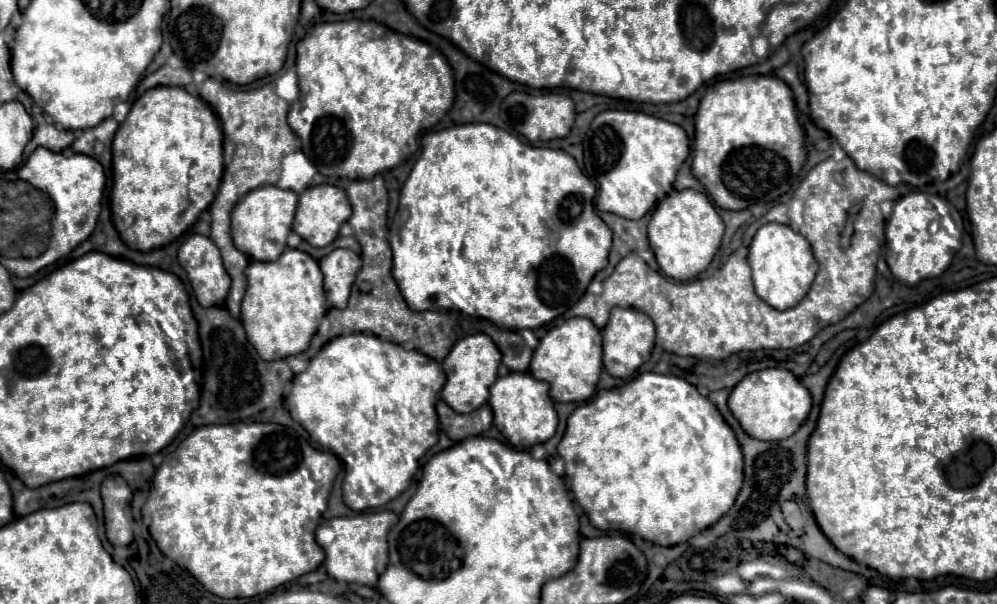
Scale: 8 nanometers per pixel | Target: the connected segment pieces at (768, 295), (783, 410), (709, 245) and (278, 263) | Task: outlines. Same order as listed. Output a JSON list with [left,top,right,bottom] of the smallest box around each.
[[747,222,819,310],[729,368,811,440],[649,190,725,280],[241,248,325,360]]

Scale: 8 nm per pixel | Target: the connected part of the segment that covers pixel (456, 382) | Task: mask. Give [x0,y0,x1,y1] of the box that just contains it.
[441,334,501,412]

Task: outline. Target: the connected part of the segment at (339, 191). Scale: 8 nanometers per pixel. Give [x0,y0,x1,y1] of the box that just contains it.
[293,184,351,246]

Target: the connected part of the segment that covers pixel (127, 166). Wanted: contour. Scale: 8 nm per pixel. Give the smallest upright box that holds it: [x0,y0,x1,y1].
[111,86,223,252]

